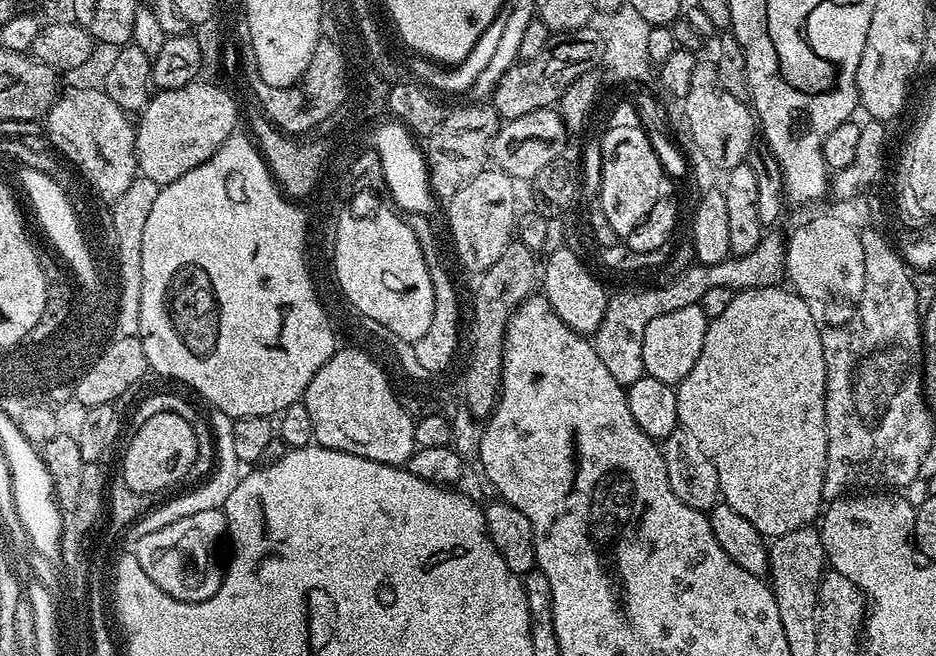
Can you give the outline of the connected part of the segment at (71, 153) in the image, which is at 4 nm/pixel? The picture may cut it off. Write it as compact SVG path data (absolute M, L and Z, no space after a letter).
M99 87L72 88L69 92L61 91L56 101L48 110L48 115L43 117L42 125L48 131L48 140L88 179L88 184L106 200L112 192L113 201L121 200L126 194L126 186L134 182L138 175L136 167L136 130L129 113L120 111L118 102L110 98Z

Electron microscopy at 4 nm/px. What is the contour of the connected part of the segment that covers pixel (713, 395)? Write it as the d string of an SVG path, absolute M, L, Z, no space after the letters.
M784 286L737 291L730 306L709 320L702 354L675 389L676 419L698 438L714 462L723 503L738 510L760 535L775 538L790 534L809 527L821 515L828 457L824 336L802 297Z

